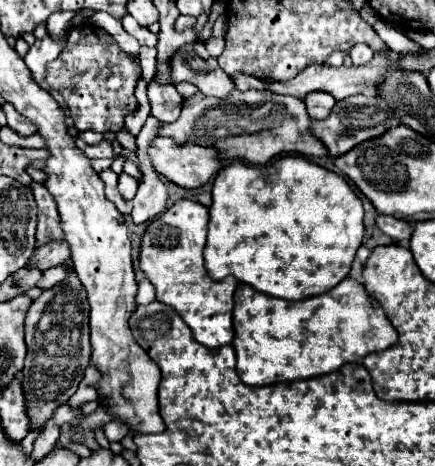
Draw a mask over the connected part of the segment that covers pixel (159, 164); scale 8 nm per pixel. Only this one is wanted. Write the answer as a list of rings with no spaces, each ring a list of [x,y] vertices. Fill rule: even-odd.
[[[154,138],[148,146],[154,170],[182,188],[202,188],[214,172],[222,168],[212,148],[188,144],[180,146],[172,138]]]

